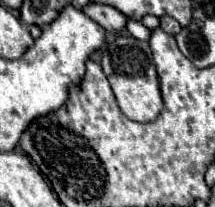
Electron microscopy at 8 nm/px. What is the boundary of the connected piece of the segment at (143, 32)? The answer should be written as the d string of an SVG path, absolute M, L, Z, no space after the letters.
M130 20L130 22L126 24L126 30L128 30L134 38L138 38L138 40L146 40L146 38L150 36L150 30L148 30L142 22L136 22L136 20Z

